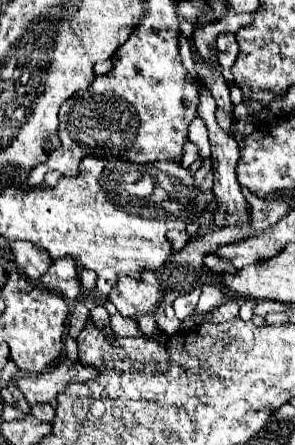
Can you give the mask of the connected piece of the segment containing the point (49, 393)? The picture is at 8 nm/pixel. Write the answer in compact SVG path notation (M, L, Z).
M63 359L57 367L49 369L41 375L23 375L17 381L17 387L25 395L29 405L53 401L59 393L63 393L71 383L85 383L87 379L93 379L97 375L97 369L83 367L77 361Z

